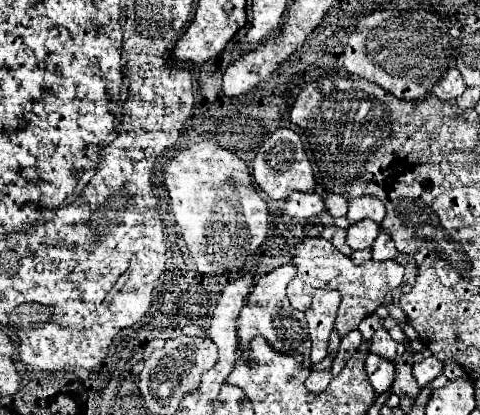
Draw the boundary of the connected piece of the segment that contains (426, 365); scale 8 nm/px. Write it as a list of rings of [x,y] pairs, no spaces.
[[[427,357],[421,363],[413,365],[413,377],[419,383],[419,387],[425,387],[427,383],[431,383],[435,377],[439,377],[443,373],[443,363],[437,357]]]

